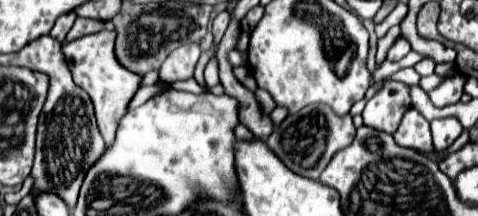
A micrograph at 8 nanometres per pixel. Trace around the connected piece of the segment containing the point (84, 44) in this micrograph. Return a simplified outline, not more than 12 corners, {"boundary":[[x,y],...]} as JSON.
{"boundary":[[115,30],[65,42],[77,86],[113,146],[143,76],[115,54]]}

